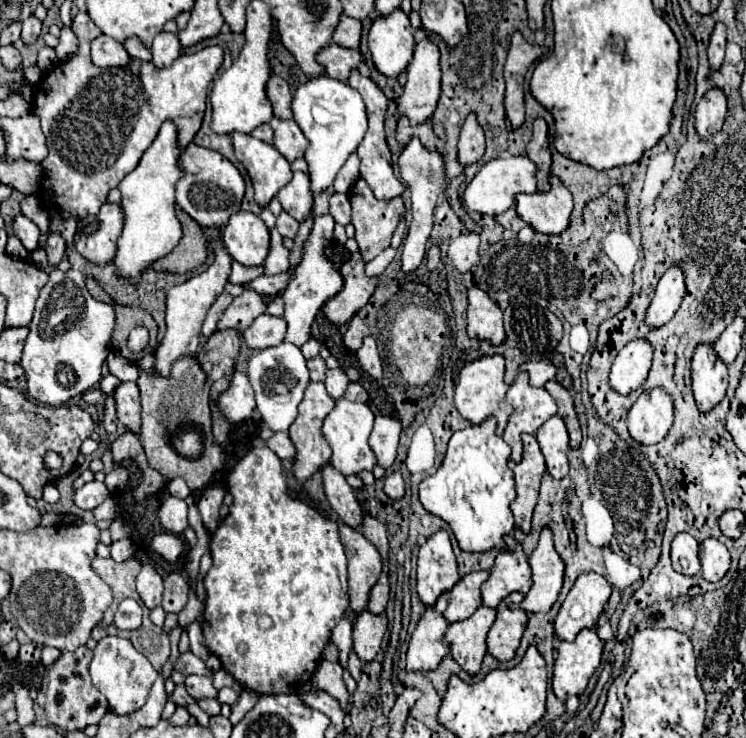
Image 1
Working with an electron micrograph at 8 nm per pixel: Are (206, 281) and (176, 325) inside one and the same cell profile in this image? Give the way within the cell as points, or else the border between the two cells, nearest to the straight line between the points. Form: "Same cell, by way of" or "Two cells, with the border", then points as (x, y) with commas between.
Same cell, by way of (178, 324)

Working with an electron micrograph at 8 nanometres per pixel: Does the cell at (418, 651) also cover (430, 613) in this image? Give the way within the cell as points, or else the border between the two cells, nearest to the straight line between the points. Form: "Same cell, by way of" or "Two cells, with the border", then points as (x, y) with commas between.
Same cell, by way of (422, 632)

